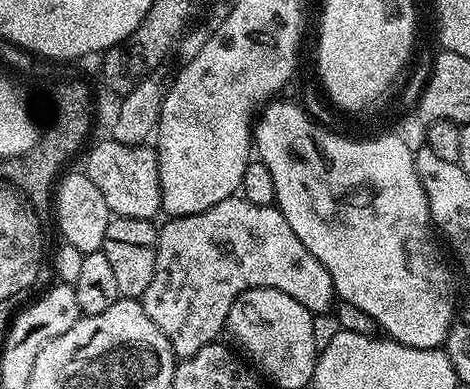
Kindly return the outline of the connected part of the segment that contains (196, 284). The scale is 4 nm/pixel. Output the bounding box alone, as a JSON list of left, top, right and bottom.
[141,196,336,360]

